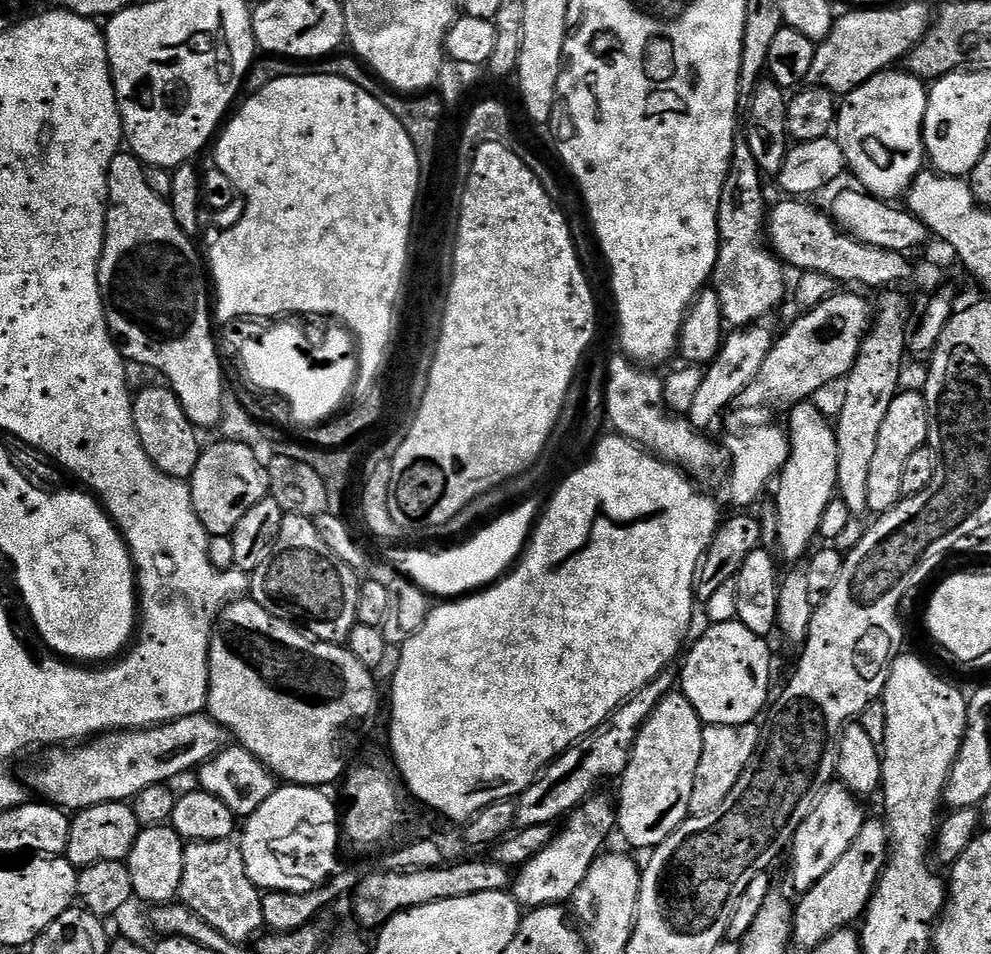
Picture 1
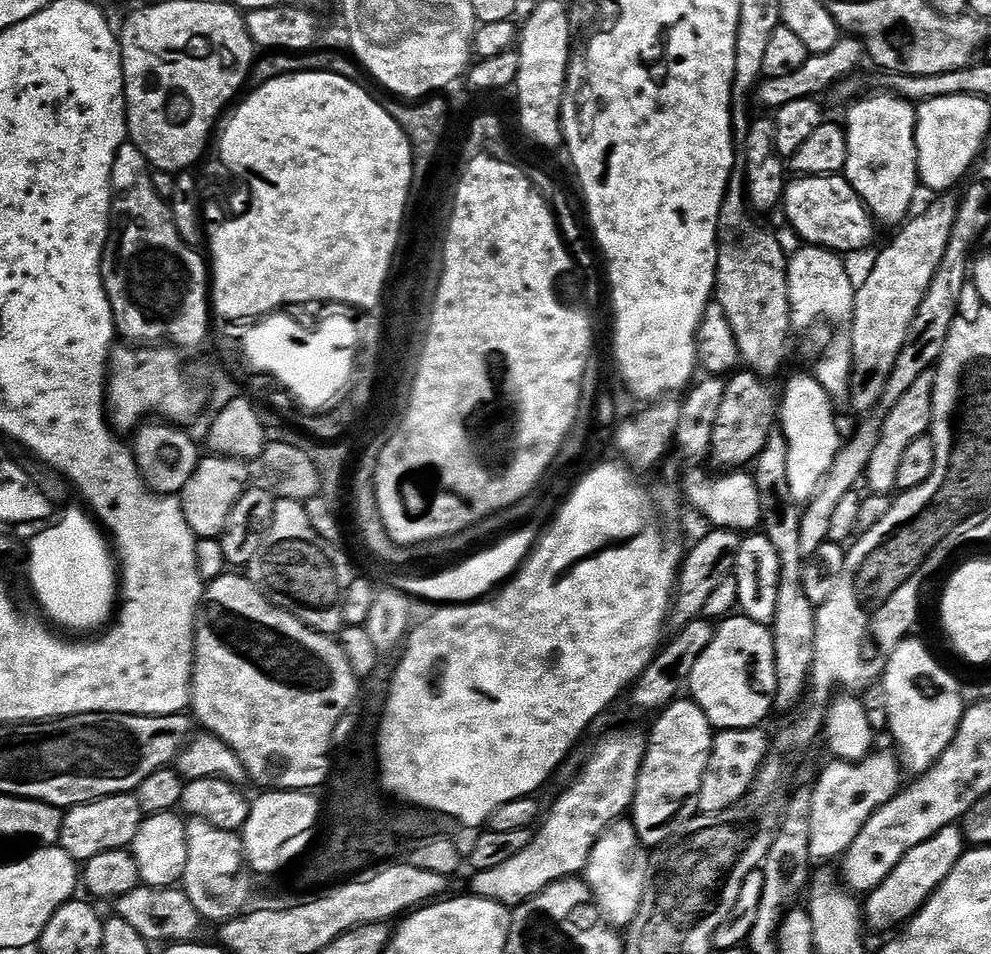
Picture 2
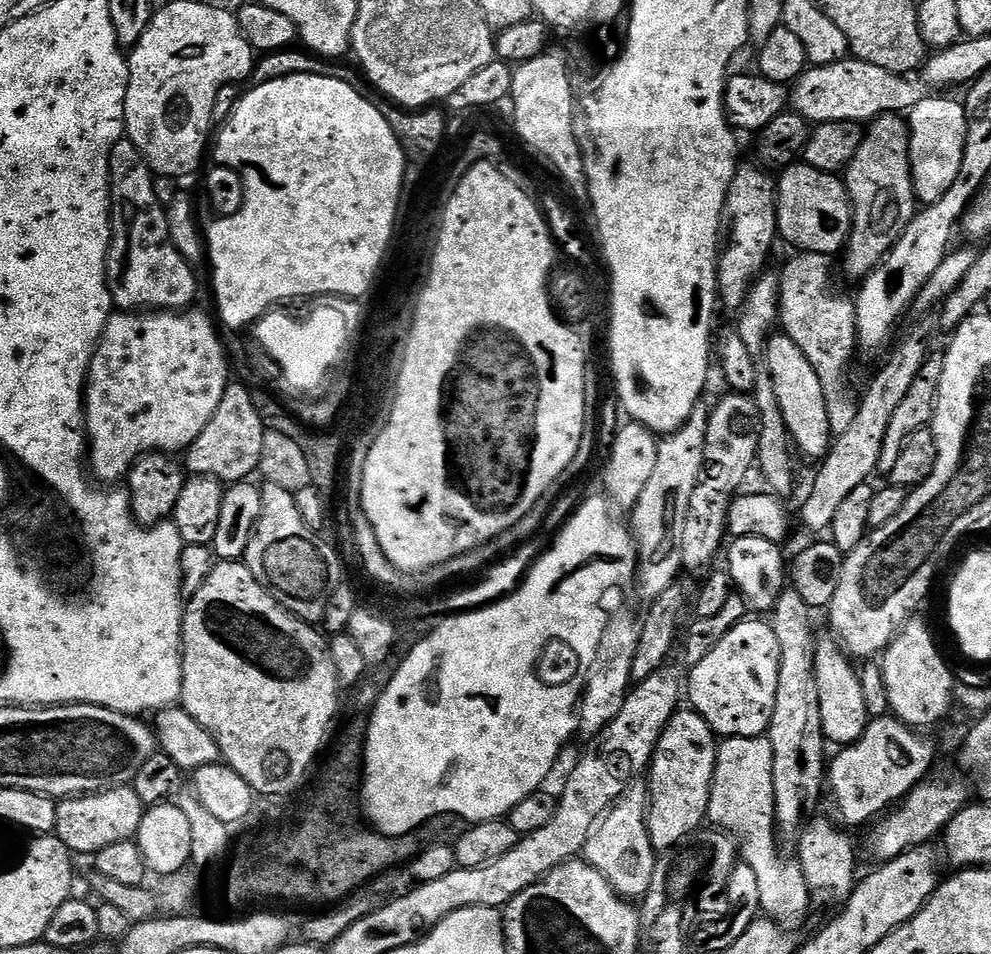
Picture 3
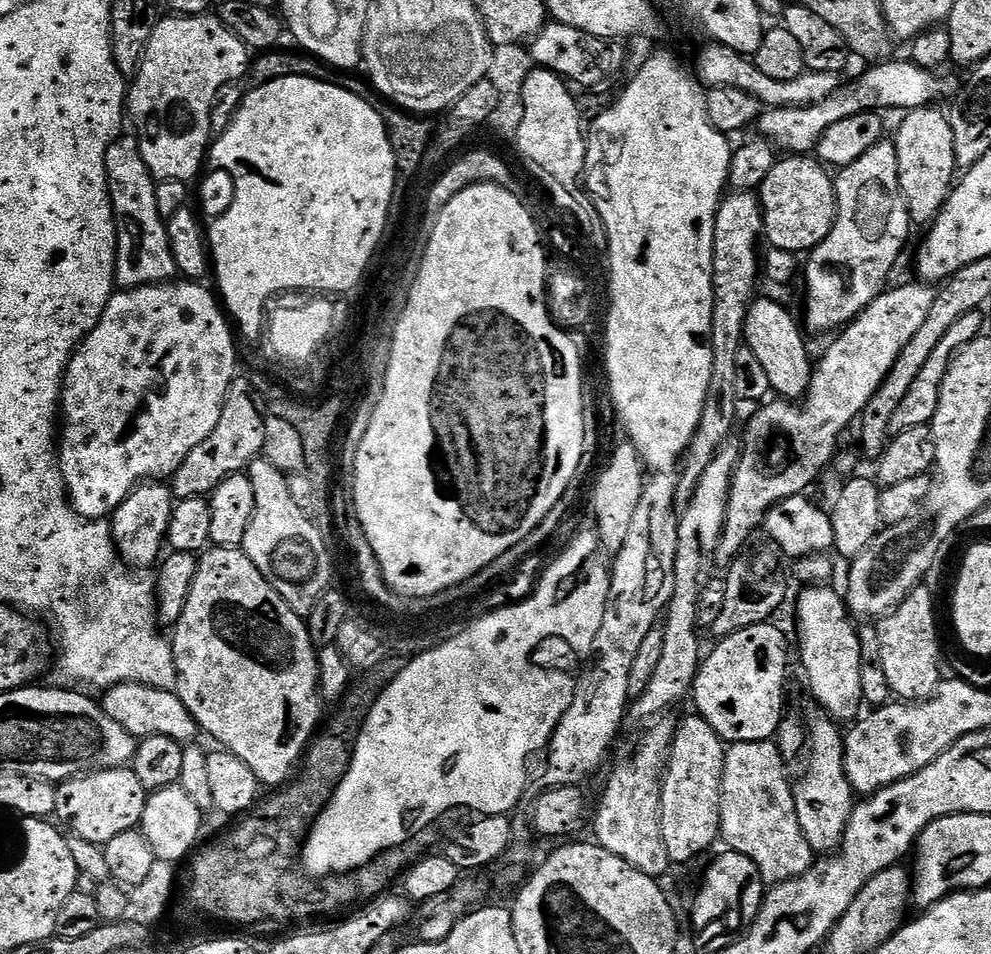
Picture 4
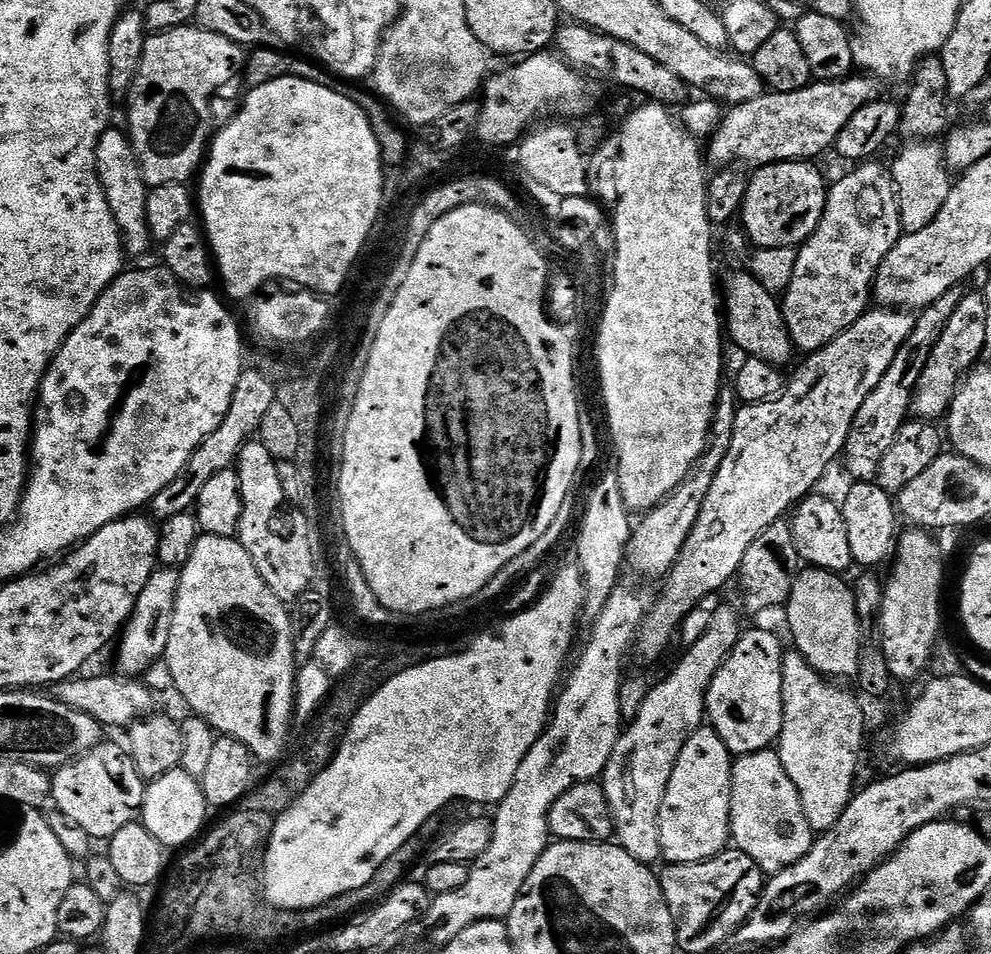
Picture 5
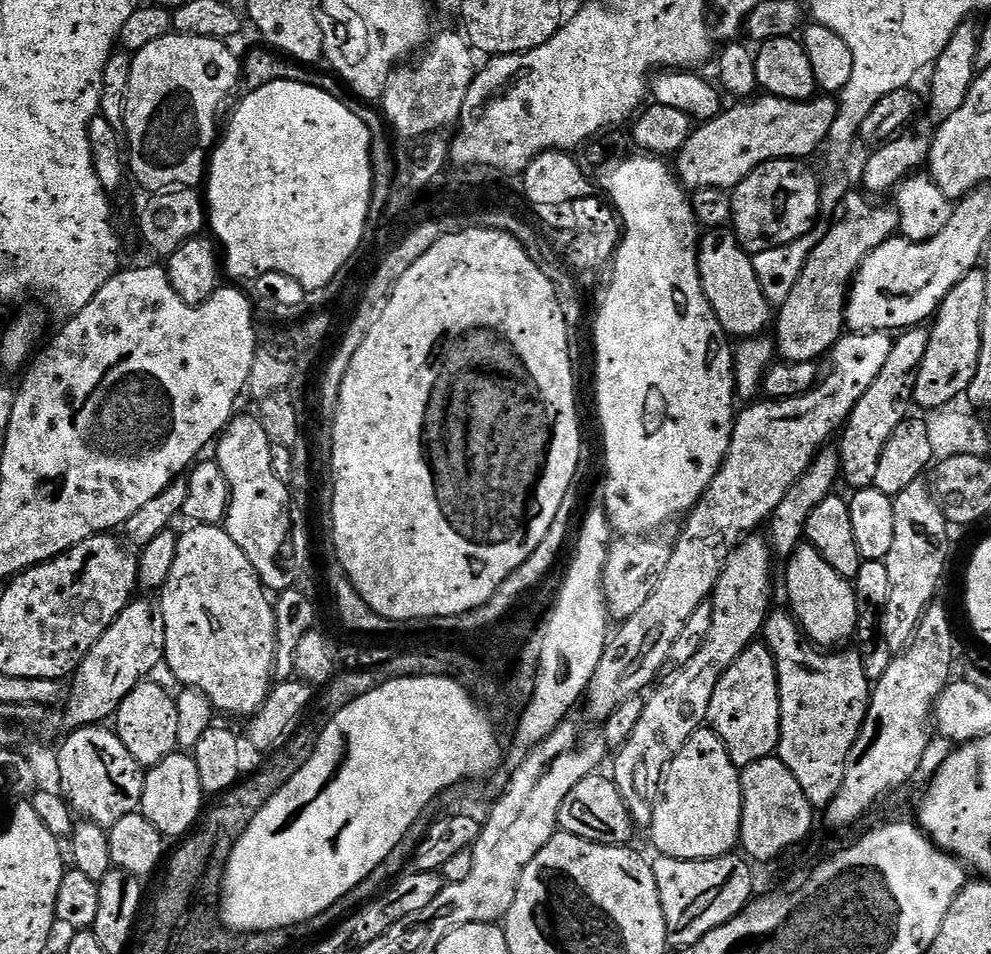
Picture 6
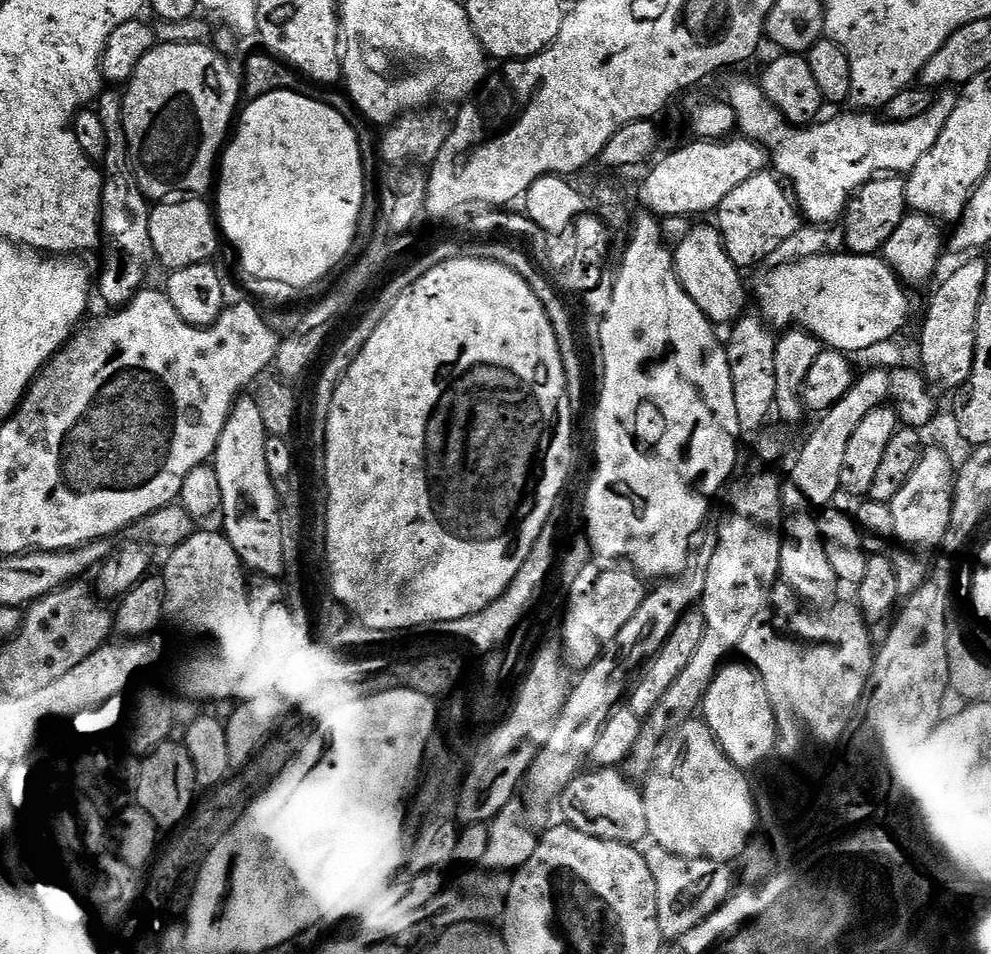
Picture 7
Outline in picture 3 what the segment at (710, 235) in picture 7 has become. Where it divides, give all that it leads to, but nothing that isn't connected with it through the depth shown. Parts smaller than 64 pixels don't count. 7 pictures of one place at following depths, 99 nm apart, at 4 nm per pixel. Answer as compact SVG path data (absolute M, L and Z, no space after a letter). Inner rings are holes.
M776 334L766 345L768 364L766 370L774 382L774 394L778 398L778 406L782 406L782 418L788 427L788 435L795 451L809 456L815 462L823 461L834 439L827 421L826 401L822 394L821 383L809 359L798 348L797 343L783 334Z

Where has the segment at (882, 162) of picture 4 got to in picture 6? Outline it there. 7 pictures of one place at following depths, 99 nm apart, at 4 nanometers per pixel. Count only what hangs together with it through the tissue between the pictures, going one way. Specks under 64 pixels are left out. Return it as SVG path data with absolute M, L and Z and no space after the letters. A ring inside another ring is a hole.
M859 195L845 198L840 221L824 237L821 235L817 239L794 290L790 290L790 298L779 305L774 320L774 343L781 361L789 364L816 362L823 352L824 355L831 353L846 328L846 297L852 277L860 271L864 257L882 246L882 242L893 239L897 231L895 207L880 204L884 202L872 205L867 195Z

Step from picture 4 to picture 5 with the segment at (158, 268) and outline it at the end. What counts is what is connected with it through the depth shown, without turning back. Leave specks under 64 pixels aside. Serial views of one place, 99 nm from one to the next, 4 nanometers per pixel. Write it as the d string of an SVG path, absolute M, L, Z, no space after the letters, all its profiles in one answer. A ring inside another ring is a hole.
M109 126L100 135L96 147L96 173L106 194L106 202L110 202L110 214L114 214L125 253L129 257L146 255L154 247L150 226L146 226L146 198L150 189L127 131L120 129L119 132L116 126Z

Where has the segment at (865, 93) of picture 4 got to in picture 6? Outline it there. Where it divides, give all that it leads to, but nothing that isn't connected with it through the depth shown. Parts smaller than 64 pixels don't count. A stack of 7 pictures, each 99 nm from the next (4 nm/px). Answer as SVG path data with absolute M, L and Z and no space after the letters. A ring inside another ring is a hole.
M760 94L751 102L733 104L733 108L725 107L712 120L703 121L675 154L674 171L685 189L731 190L766 162L809 158L825 147L836 121L837 101L828 94L811 100L783 100Z

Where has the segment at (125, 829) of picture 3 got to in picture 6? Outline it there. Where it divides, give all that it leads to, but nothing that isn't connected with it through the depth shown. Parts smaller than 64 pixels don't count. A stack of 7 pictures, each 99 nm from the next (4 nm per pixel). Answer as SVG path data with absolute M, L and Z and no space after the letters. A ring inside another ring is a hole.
M91 724L88 727L77 727L68 733L69 736L60 748L56 768L60 771L59 791L71 804L73 813L107 830L114 826L114 822L126 818L126 814L141 811L146 772L134 754L122 746L115 731L108 726Z

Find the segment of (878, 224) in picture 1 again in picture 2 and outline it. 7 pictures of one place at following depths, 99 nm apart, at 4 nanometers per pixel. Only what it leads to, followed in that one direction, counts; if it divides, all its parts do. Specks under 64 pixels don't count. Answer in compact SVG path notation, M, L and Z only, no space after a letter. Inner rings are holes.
M844 175L805 176L793 181L793 184L791 181L784 189L782 213L805 245L825 248L839 254L860 252L871 246L878 225Z

